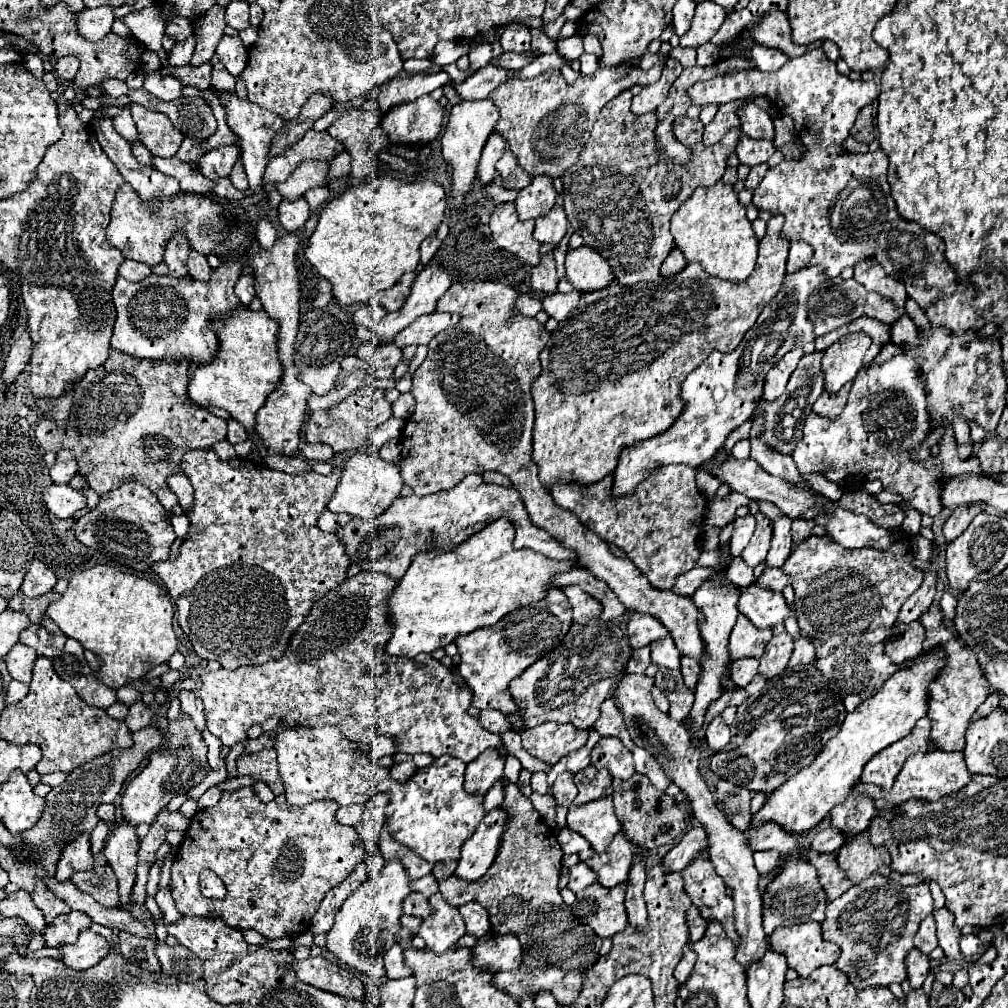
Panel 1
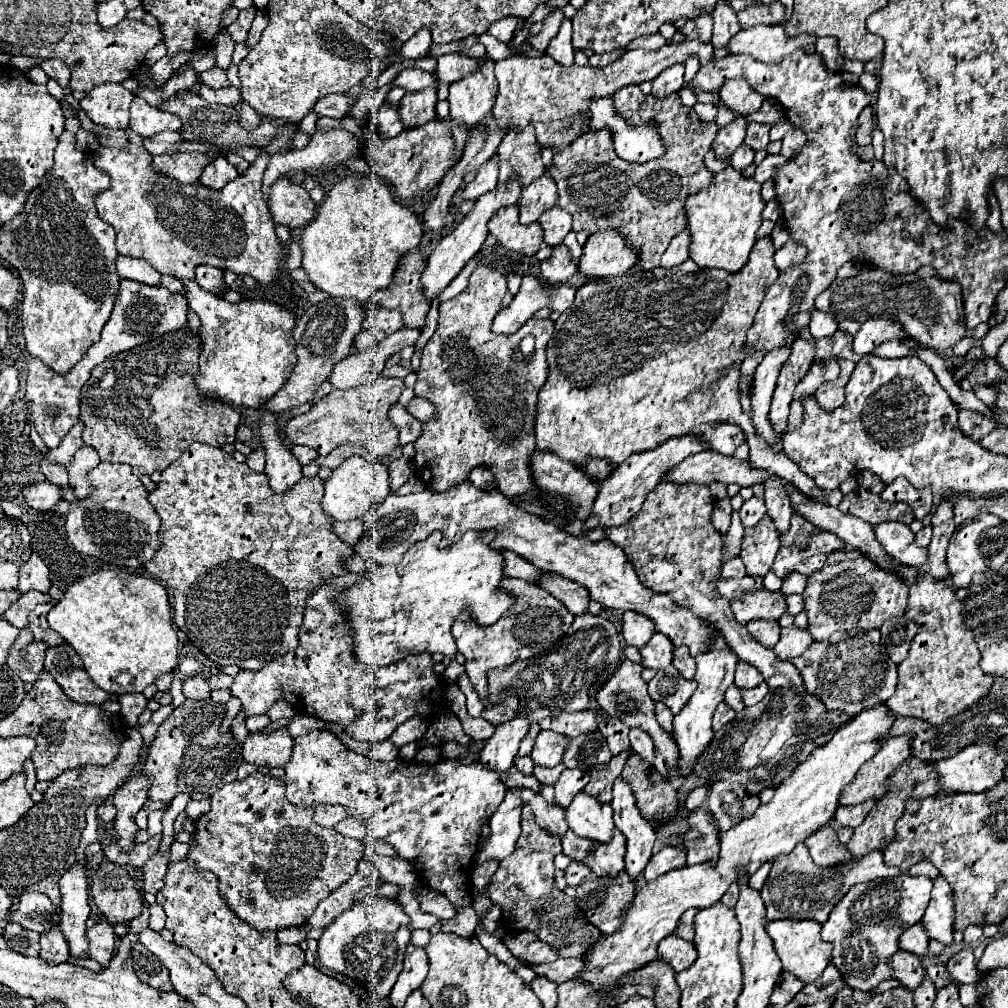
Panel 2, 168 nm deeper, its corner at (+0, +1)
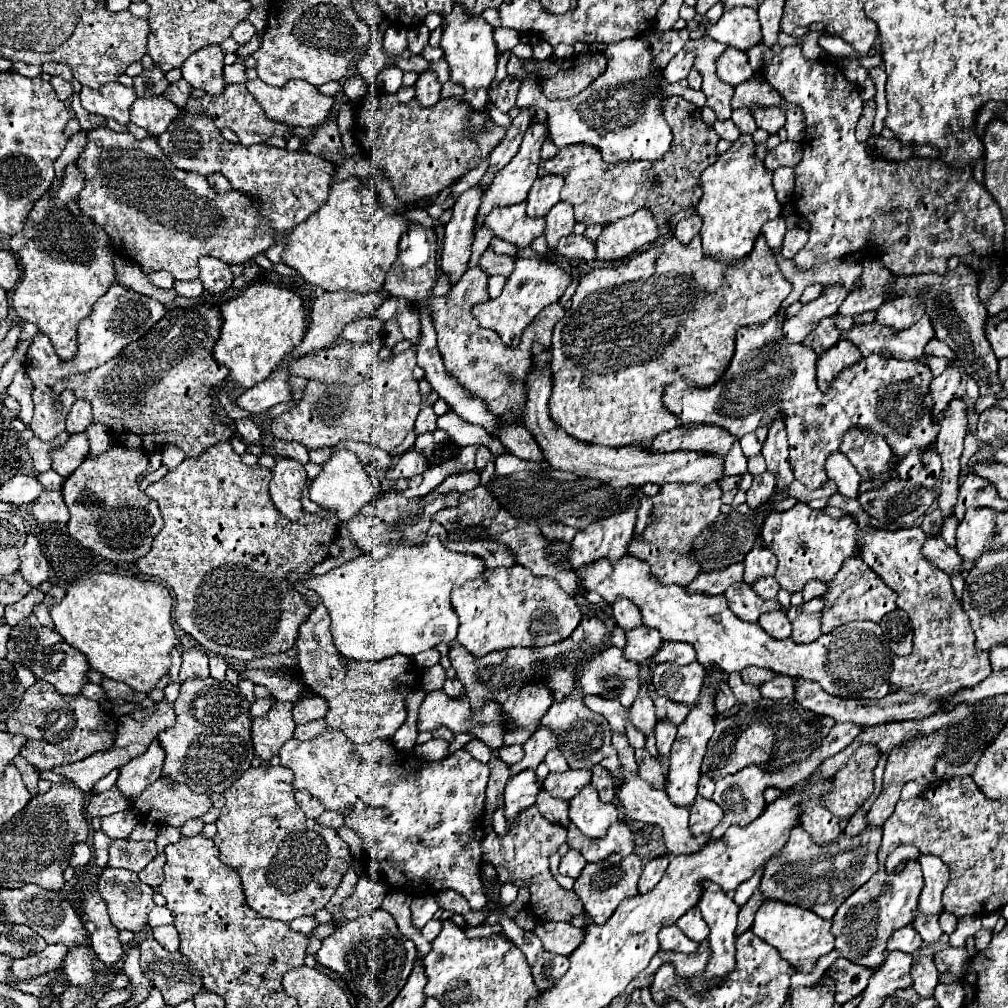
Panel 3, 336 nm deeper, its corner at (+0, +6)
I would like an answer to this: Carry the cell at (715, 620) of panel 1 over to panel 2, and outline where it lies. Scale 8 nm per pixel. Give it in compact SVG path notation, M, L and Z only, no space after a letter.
M716 634L714 638L714 648L712 652L704 652L702 656L696 656L696 676L694 680L698 682L696 692L692 694L692 700L674 716L674 732L672 738L678 744L678 772L680 776L690 776L694 772L696 760L702 756L702 752L708 748L708 744L712 742L712 714L716 710L716 706L724 700L724 692L728 686L734 684L734 670L736 670L736 662L738 656L724 644L722 636Z

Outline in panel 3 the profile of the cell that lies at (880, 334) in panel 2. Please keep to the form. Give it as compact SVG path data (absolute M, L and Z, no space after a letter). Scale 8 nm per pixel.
M898 297L890 303L884 303L876 311L874 323L882 325L882 327L896 329L896 331L902 331L902 329L912 327L922 317L922 313L924 313L924 305L918 299Z

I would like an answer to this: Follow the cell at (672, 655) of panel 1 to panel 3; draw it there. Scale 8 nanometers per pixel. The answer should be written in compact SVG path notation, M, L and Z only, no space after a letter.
M638 627L626 633L626 641L628 645L624 647L624 655L626 659L642 665L646 663L646 659L654 659L654 655L658 653L658 647L662 647L662 637L660 631L654 631L652 627Z

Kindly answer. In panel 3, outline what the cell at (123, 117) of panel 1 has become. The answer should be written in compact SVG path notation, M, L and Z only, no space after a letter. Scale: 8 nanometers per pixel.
M108 83L100 89L82 87L80 101L86 111L126 125L130 105L136 101L136 91L122 83Z

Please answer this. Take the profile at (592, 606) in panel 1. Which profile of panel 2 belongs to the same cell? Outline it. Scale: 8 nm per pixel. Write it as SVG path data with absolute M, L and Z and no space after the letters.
M542 574L538 578L538 584L546 592L550 592L556 600L560 600L574 616L580 616L580 614L588 612L590 596L588 596L586 588L582 588L582 584L570 582L562 576L556 576L556 574Z

